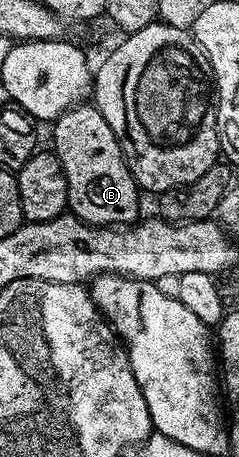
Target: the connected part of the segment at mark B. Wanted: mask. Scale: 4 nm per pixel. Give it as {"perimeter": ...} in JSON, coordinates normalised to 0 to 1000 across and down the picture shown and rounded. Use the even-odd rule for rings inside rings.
{"perimeter":[[[397,228],[314,230],[234,258],[213,282],[218,309],[234,315],[226,333],[276,383],[297,473],[335,477],[364,492],[423,497],[531,497],[556,490],[590,473],[594,422],[536,370],[477,287],[460,287],[460,269],[427,260]]]}

